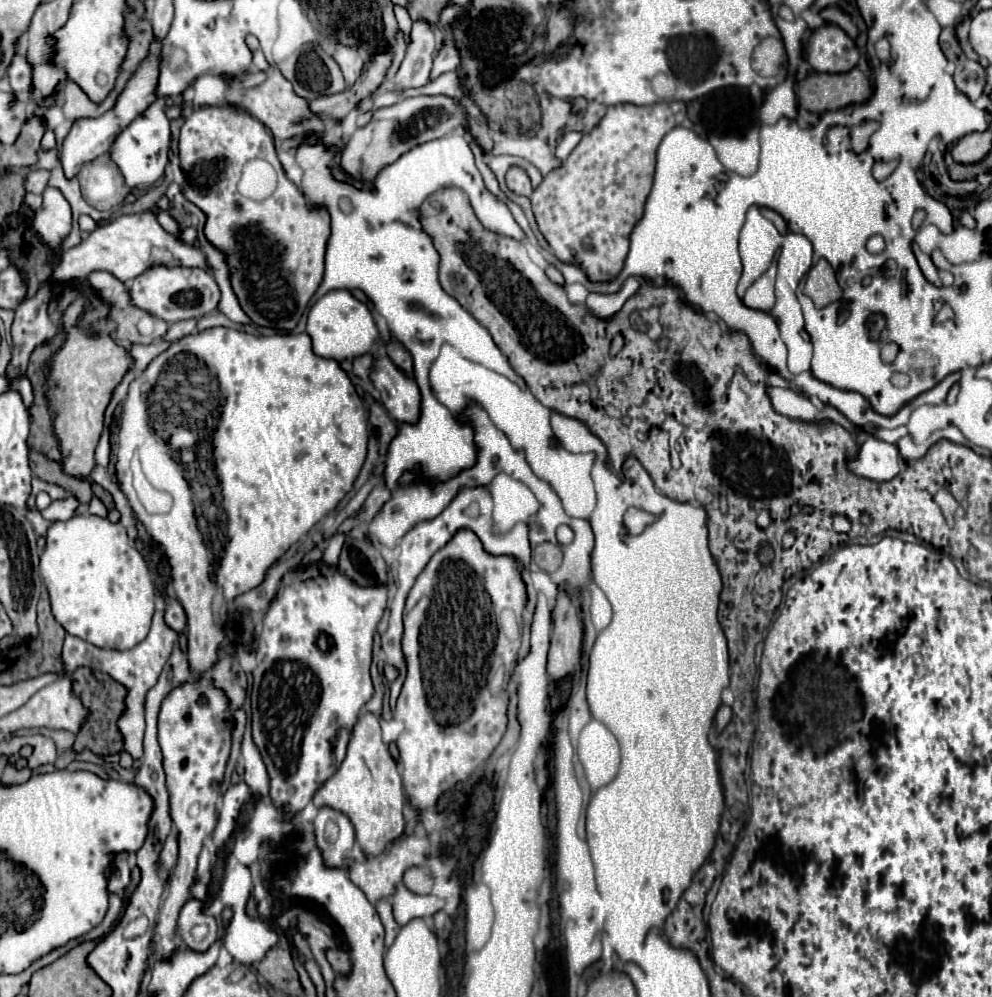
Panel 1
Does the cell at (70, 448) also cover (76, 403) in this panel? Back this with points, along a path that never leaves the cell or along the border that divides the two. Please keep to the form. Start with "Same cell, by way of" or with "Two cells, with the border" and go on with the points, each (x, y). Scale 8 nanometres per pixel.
Same cell, by way of (69, 424)

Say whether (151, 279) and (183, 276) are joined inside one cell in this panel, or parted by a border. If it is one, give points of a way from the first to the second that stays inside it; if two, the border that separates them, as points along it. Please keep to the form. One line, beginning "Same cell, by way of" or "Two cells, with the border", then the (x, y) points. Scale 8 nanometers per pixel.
Same cell, by way of (167, 276)

